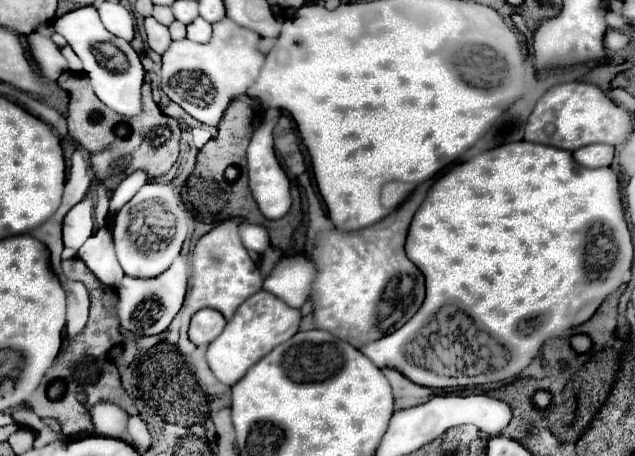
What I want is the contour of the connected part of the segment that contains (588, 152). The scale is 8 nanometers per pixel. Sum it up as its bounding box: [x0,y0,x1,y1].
[573,144,615,168]

